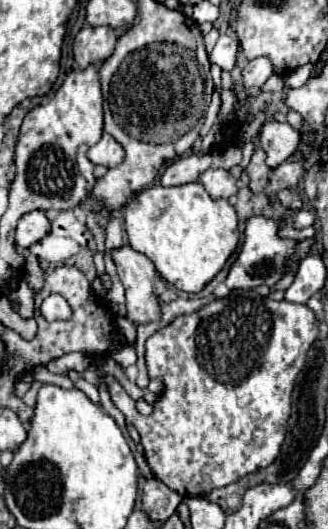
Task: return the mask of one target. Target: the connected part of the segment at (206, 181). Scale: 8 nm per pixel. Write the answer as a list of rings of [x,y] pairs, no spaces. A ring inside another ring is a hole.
[[[207,170],[205,174],[201,174],[199,182],[213,200],[229,200],[237,194],[237,180],[229,174],[229,170]]]

